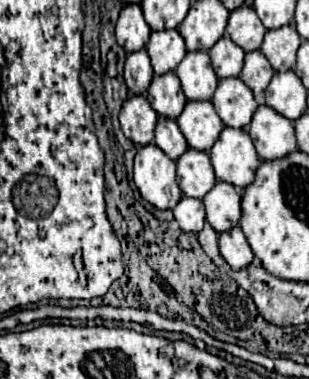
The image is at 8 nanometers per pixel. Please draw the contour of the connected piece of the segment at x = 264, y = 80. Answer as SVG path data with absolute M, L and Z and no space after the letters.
M248 51L246 53L240 79L254 91L256 99L262 99L264 89L272 81L272 75L274 75L274 69L260 51Z

